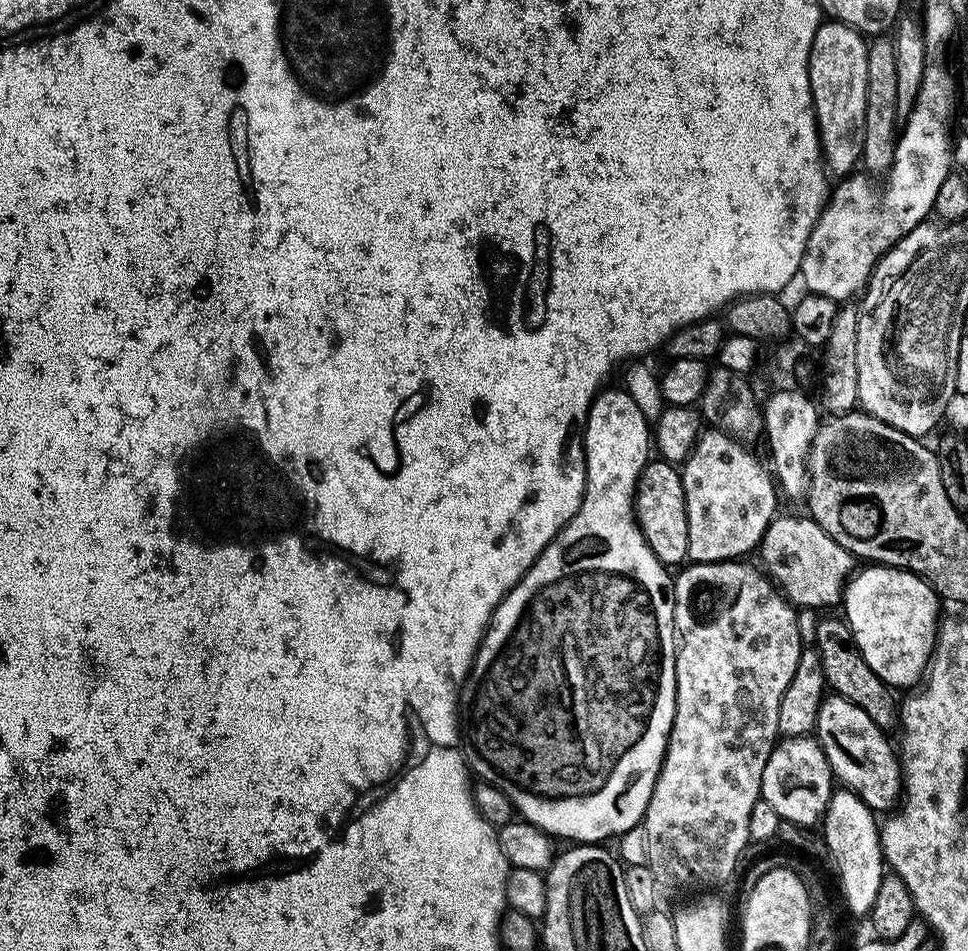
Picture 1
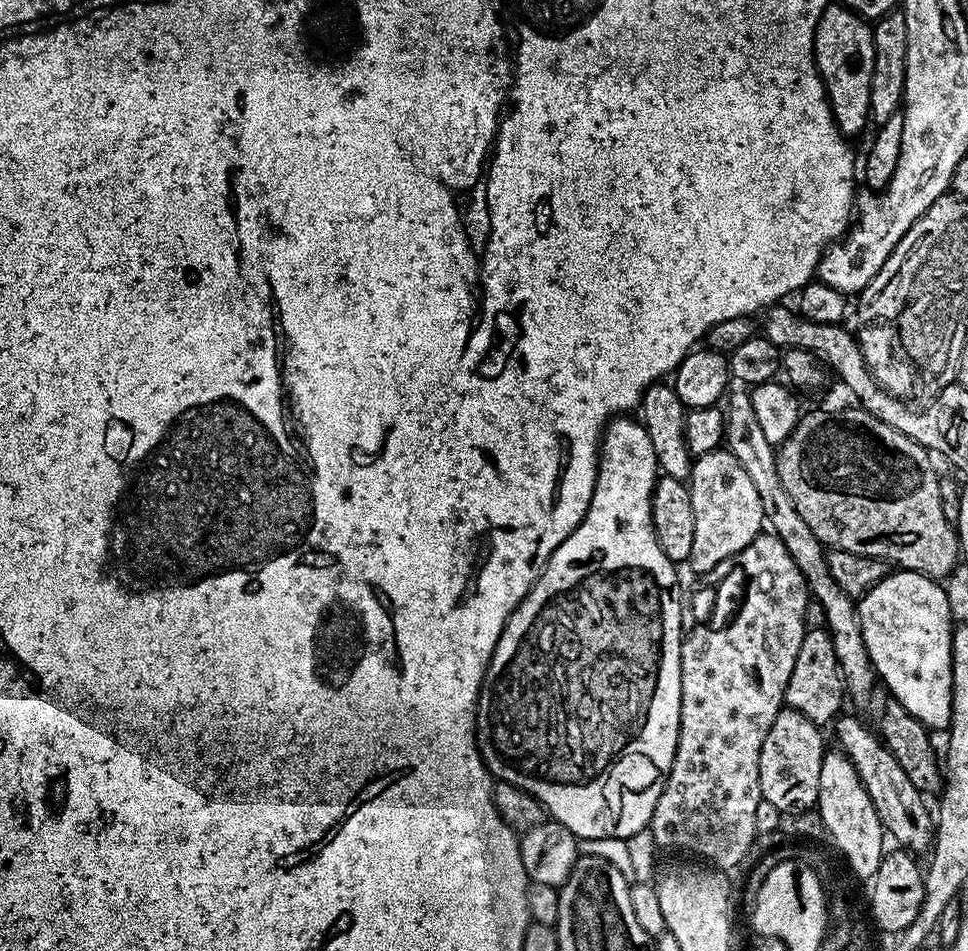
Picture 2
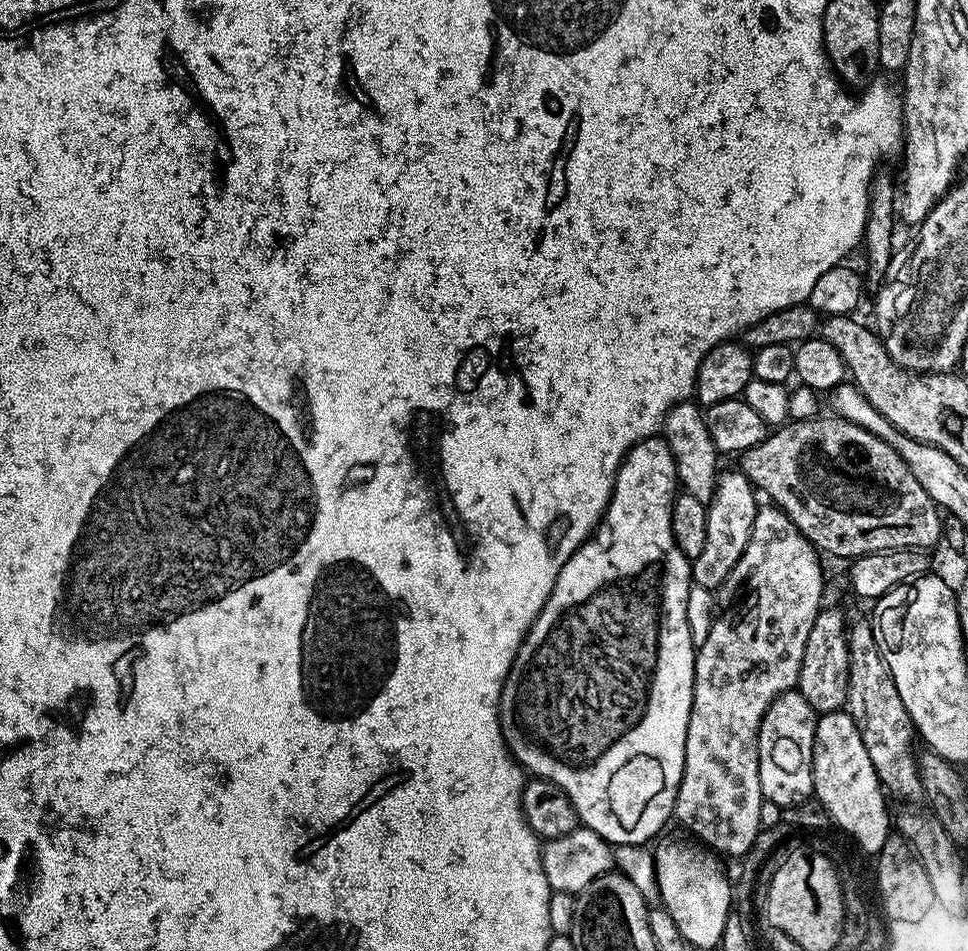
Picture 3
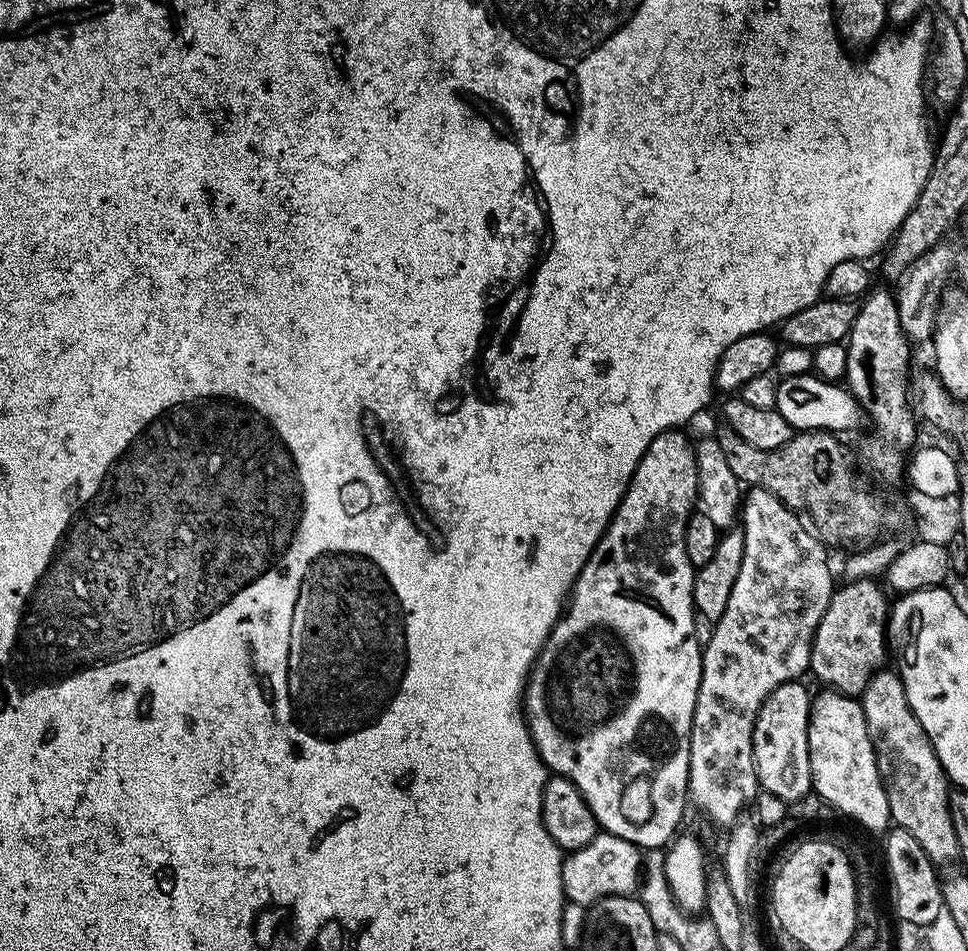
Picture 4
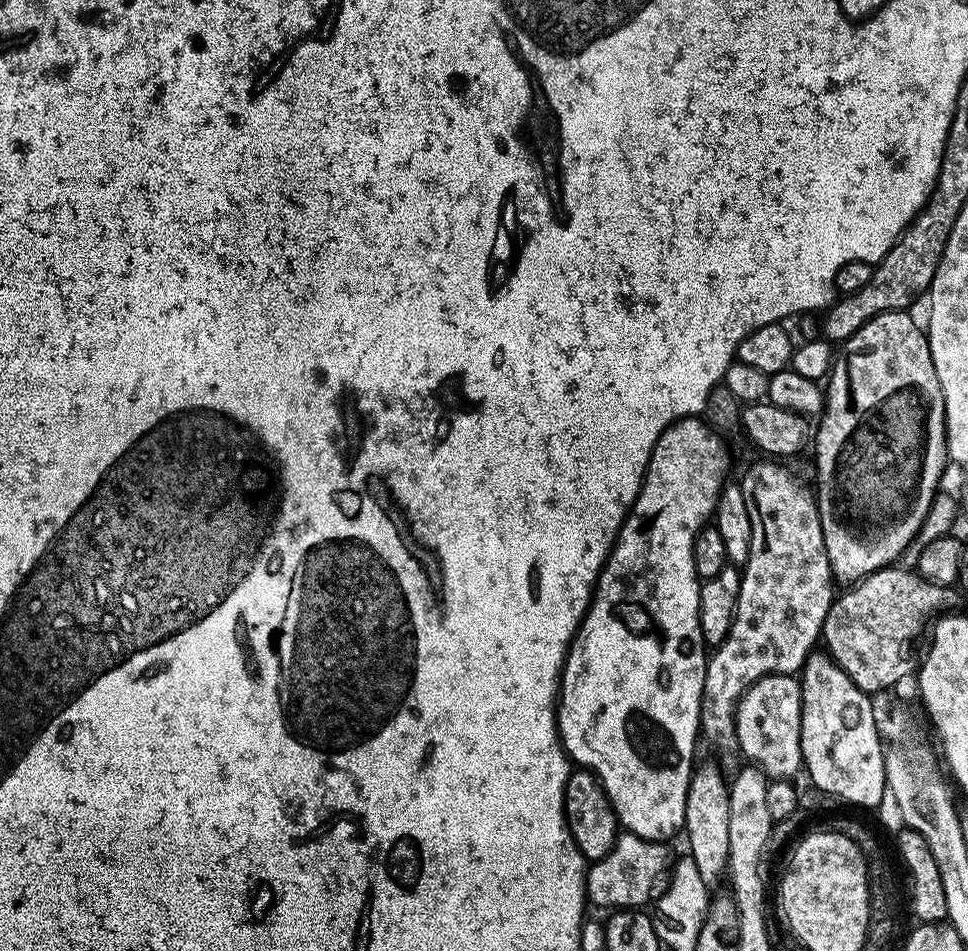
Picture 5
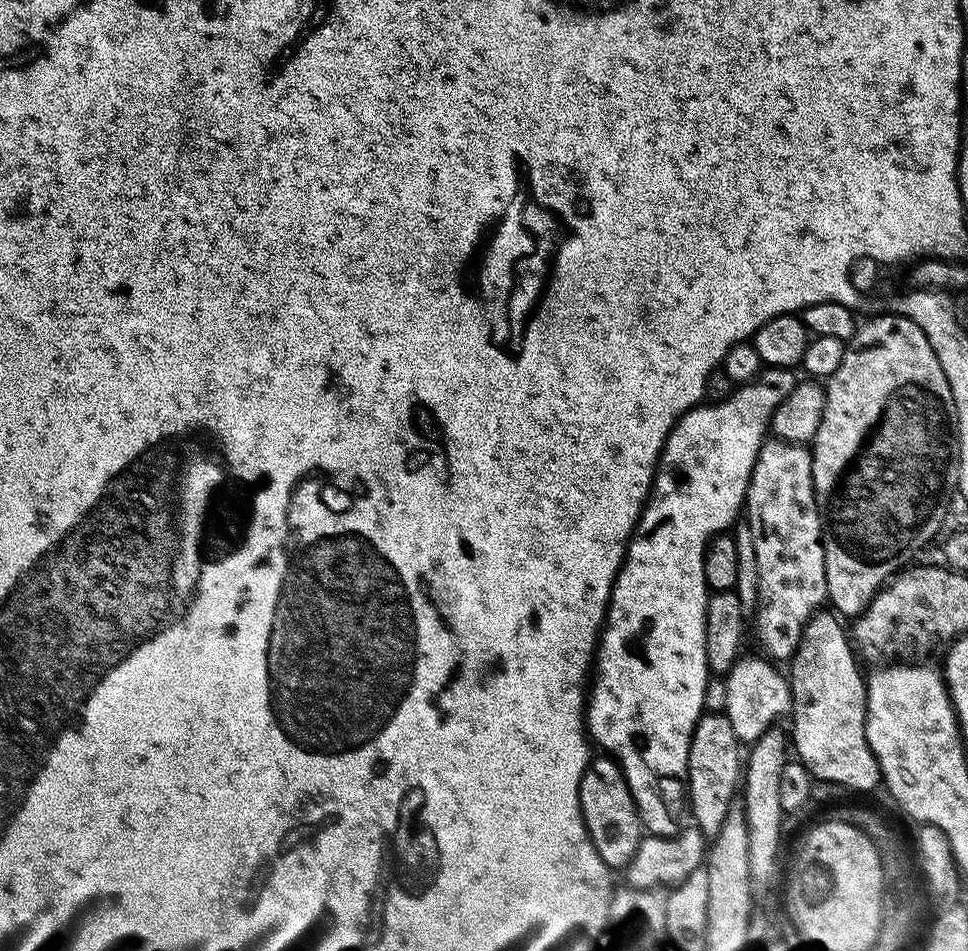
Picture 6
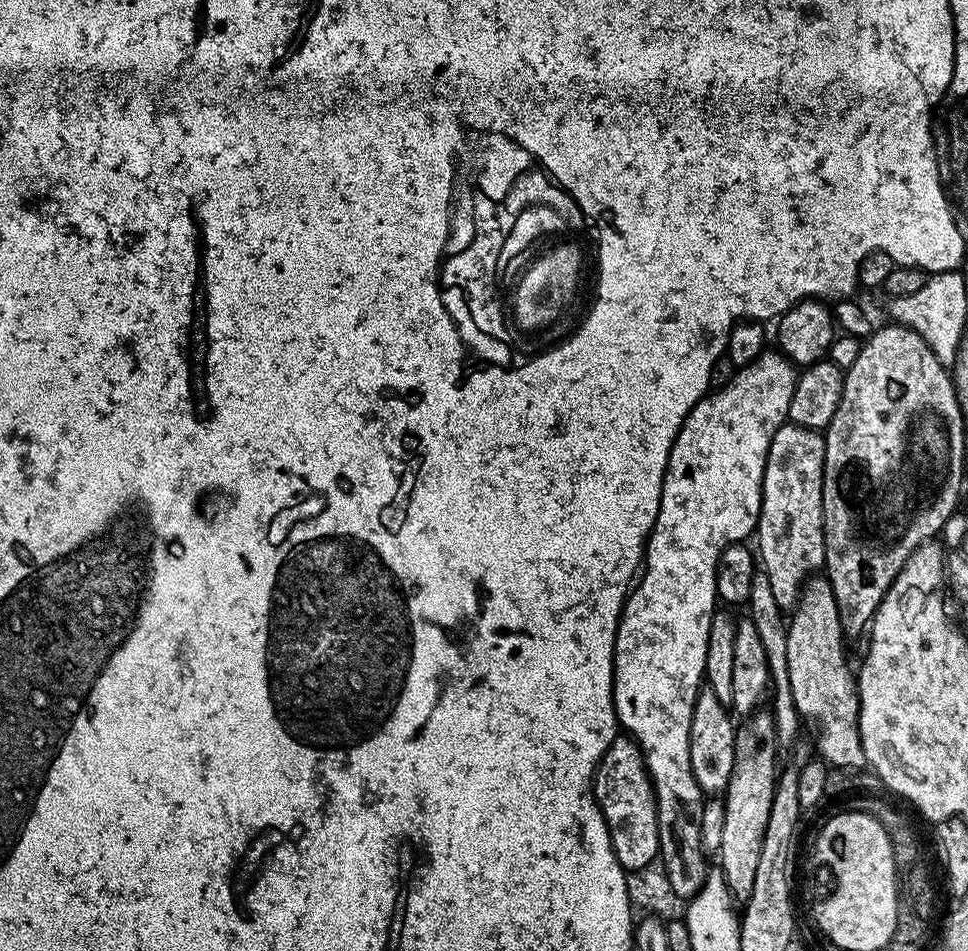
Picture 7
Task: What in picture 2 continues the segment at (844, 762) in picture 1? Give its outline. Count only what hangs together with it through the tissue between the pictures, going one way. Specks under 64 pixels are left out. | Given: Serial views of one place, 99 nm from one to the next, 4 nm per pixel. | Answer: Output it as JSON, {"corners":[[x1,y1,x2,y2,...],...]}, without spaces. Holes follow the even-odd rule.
{"corners":[[841,715,835,721,836,740,839,751,850,758,854,770,858,770,858,778,864,783,864,788,870,794,871,804,878,814,880,824,885,833,899,843,899,847,914,854,927,853,935,839,935,819,931,809,924,801,925,795,918,791,914,782,906,778,906,770,898,766,898,758,890,754,875,731,872,732,856,716]]}

